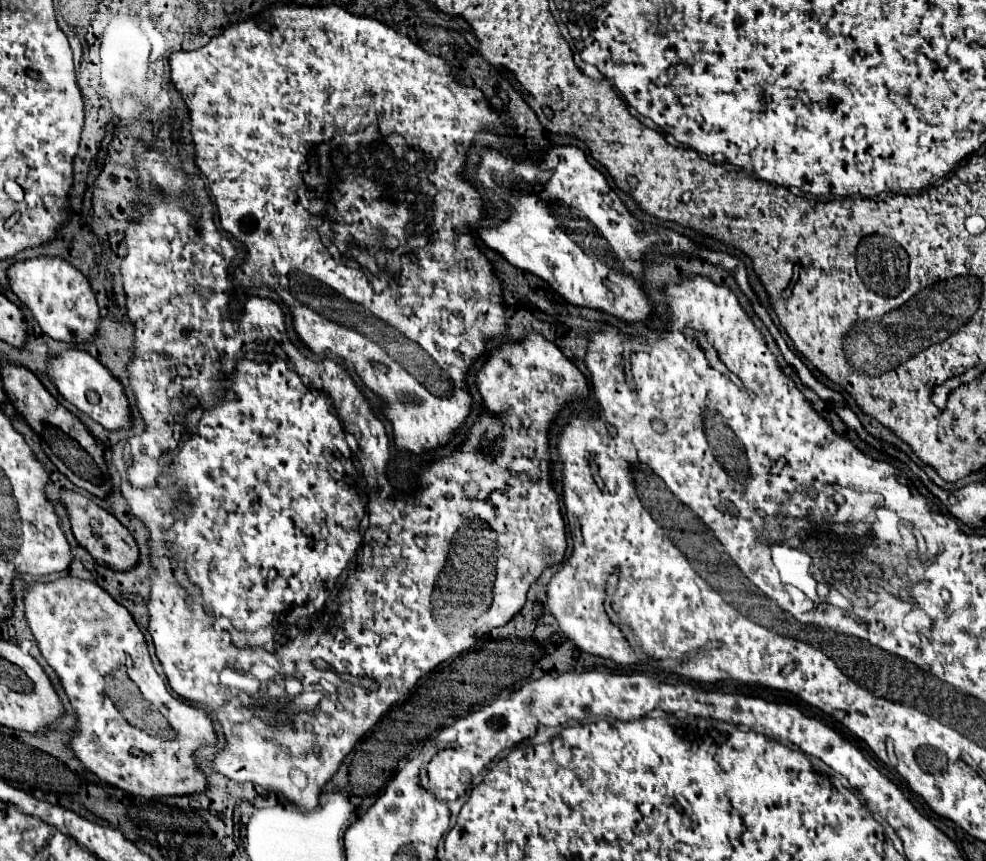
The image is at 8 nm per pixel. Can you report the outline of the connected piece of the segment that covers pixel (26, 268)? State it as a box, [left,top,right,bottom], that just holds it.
[8,257,98,345]

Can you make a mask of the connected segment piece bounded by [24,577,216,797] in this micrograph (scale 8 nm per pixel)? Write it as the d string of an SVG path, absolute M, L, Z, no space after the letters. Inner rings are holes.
M62 577L52 583L32 583L30 589L26 589L24 595L24 605L26 605L26 619L28 625L38 641L40 653L48 661L50 667L58 673L64 691L76 709L78 723L76 723L76 735L72 737L70 749L74 755L92 771L96 773L102 781L116 785L128 793L142 795L142 797L182 797L182 795L192 795L192 793L202 793L208 789L206 775L194 761L194 753L202 745L216 745L216 731L212 725L212 719L206 709L194 707L190 703L184 703L176 695L172 695L160 675L156 673L152 659L148 655L148 645L144 641L144 635L140 633L138 625L134 623L130 611L116 603L100 585L94 581L82 581L76 577ZM128 677L134 681L144 695L170 723L170 727L176 731L176 739L162 739L162 737L152 737L144 733L142 729L132 727L122 713L114 707L106 693L106 683L114 679Z

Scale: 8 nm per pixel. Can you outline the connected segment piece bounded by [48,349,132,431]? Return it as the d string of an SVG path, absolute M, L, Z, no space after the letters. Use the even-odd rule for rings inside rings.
M66 349L58 357L50 357L48 359L48 375L54 379L60 395L66 401L76 405L82 413L90 415L104 429L118 431L118 429L130 429L132 427L130 401L128 401L128 397L124 393L122 383L118 383L118 379L114 379L114 375L110 375L110 371L106 371L106 367L102 367L102 363L98 363L86 351ZM90 391L98 393L98 399L100 399L98 403L90 403L88 401Z

